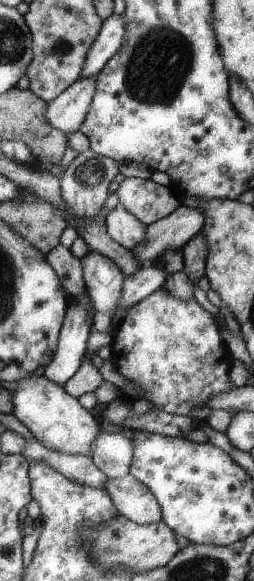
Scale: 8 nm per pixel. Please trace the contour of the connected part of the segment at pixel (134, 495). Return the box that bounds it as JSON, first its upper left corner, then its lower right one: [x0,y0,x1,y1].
[107,473,163,524]

